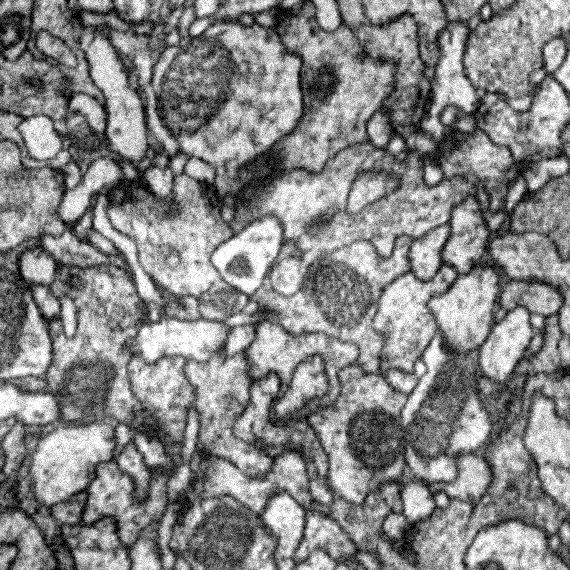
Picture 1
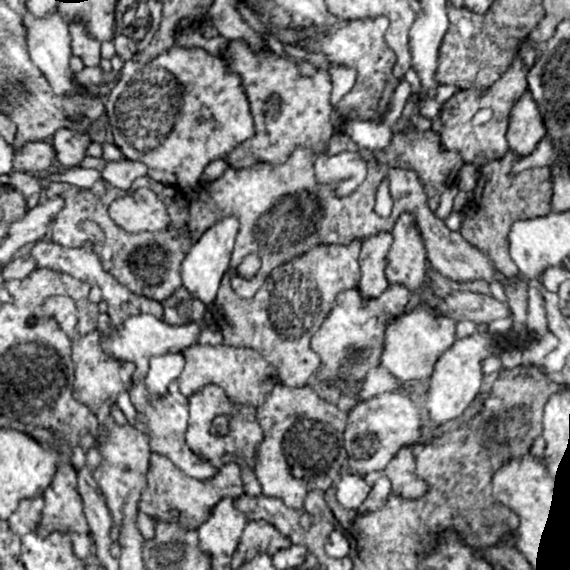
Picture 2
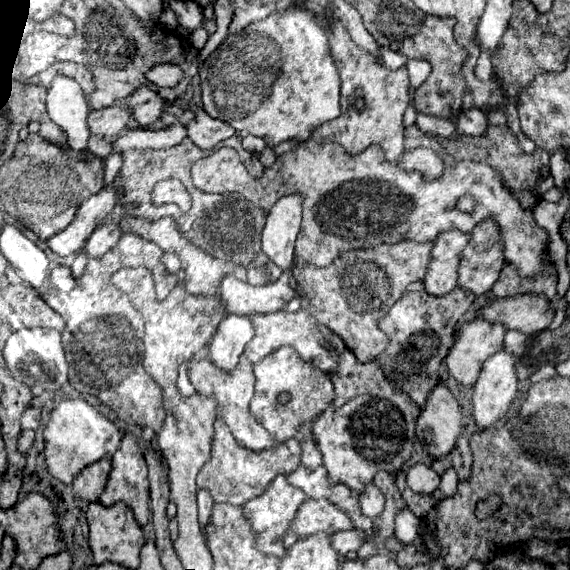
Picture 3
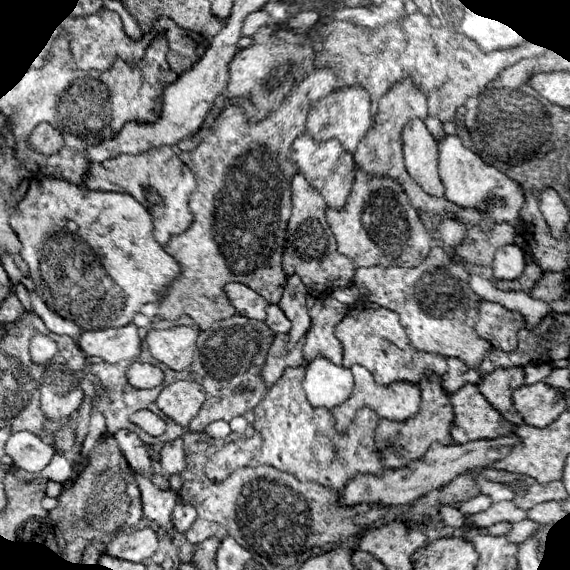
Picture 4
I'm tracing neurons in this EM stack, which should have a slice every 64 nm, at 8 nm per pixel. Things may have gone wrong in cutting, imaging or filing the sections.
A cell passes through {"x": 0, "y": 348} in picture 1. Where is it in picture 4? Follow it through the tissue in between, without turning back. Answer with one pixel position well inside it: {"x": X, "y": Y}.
{"x": 136, "y": 546}

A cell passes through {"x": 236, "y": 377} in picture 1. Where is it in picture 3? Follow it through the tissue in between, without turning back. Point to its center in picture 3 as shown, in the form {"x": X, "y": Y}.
{"x": 233, "y": 392}

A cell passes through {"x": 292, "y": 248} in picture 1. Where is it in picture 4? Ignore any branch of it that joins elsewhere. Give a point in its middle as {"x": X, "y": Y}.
{"x": 310, "y": 251}

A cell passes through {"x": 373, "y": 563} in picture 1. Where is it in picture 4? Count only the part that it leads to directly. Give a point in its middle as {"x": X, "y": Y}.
{"x": 535, "y": 372}

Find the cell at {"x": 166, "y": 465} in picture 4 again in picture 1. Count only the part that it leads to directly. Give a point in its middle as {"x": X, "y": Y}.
{"x": 34, "y": 266}

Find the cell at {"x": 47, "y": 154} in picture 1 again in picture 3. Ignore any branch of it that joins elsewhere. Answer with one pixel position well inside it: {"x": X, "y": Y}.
{"x": 67, "y": 106}

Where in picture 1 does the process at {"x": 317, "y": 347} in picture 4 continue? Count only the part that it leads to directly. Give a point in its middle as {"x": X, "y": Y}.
{"x": 278, "y": 351}

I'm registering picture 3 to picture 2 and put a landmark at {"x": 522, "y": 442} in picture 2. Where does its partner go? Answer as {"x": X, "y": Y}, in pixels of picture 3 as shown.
{"x": 569, "y": 447}

